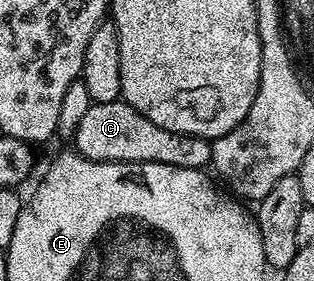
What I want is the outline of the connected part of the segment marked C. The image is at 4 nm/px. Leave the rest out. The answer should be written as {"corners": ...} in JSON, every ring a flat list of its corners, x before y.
{"corners":[[121,100,92,102,75,129,72,146,81,157,93,162,159,162,193,170,210,166,210,142,207,139,180,132,168,132,168,128,152,124,152,120,140,116,136,108]]}

